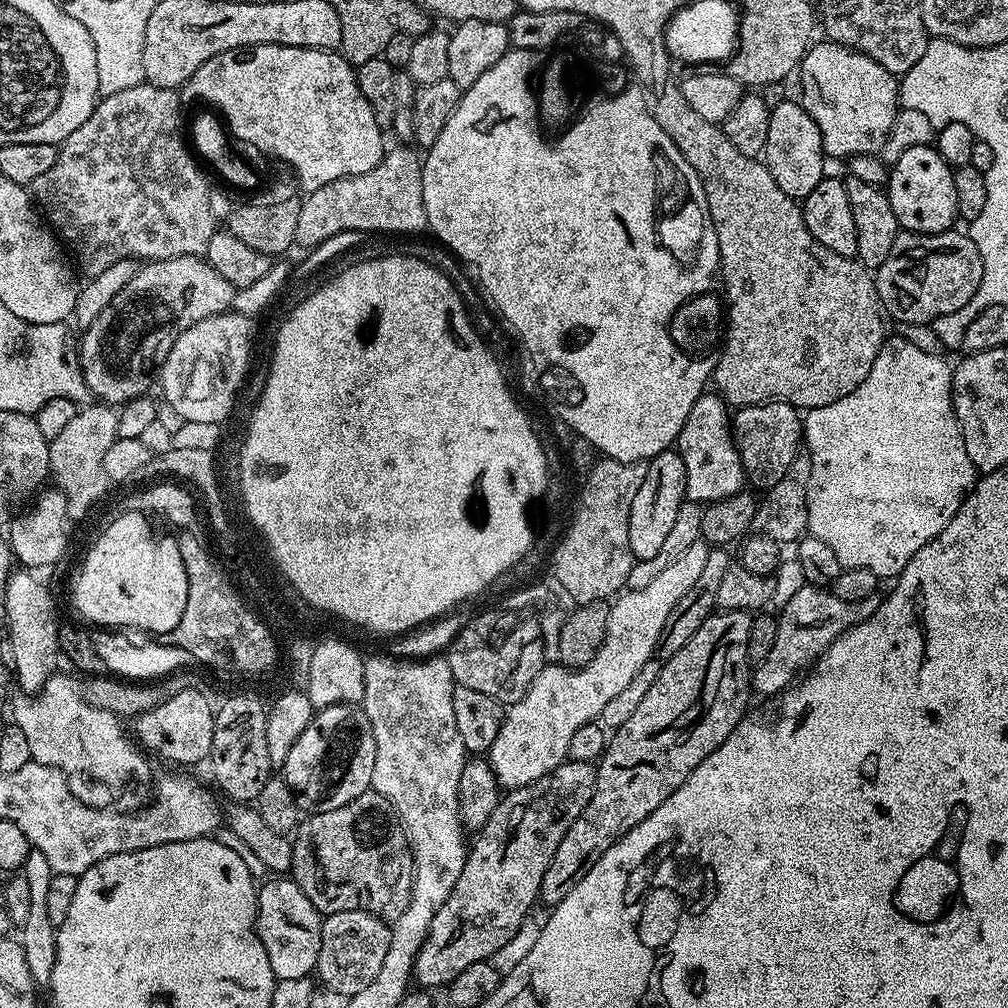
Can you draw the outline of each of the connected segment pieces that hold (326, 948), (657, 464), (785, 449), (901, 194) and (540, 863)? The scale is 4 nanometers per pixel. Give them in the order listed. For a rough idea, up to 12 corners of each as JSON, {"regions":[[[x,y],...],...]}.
{"regions":[[[327,913],[315,975],[347,997],[378,978],[391,927]],[[679,451],[647,461],[630,506],[633,561],[662,550],[686,503]],[[790,404],[734,416],[747,479],[777,484],[802,448]],[[932,146],[891,165],[888,201],[905,232],[957,223],[953,169]],[[595,763],[511,789],[416,959],[421,989],[491,961],[529,919]]]}

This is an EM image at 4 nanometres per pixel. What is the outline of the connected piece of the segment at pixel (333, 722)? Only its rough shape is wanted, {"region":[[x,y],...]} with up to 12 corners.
{"region":[[363,707],[321,708],[282,766],[296,807],[338,810],[369,791]]}

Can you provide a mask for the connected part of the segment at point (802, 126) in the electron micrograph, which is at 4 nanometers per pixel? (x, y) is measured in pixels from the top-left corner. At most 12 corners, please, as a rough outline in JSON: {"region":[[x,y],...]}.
{"region":[[795,99],[772,108],[762,160],[797,202],[825,179],[824,139]]}

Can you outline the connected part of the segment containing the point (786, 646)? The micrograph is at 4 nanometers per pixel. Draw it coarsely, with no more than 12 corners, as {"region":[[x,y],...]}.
{"region":[[805,586],[754,668],[761,697],[783,692],[842,633],[878,610]]}

